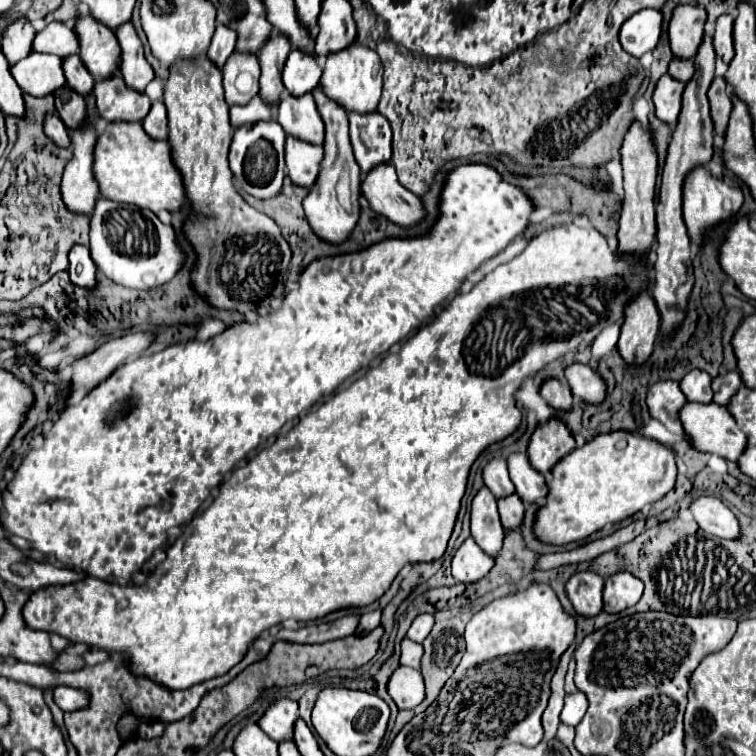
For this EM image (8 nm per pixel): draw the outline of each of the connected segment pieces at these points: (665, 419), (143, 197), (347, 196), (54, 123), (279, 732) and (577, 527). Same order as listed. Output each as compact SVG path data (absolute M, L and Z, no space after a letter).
M655 383L647 391L647 407L651 417L659 419L671 433L685 437L681 421L679 421L679 409L687 403L685 395L679 389L679 383Z
M107 123L105 131L97 137L93 151L93 171L101 195L109 201L129 203L159 213L163 209L177 211L185 201L183 179L171 161L167 141L153 141L141 123Z
M321 87L313 91L317 109L325 121L325 157L321 163L321 173L317 183L311 187L309 195L303 201L307 221L313 229L313 233L323 239L325 243L339 245L345 243L355 229L355 223L359 219L359 197L361 197L361 169L355 163L353 151L351 151L351 141L349 141L349 121L347 113L337 107L333 101L329 101L323 93Z
M45 115L45 123L43 123L43 131L45 135L59 147L71 147L71 137L69 137L69 129L63 125L63 121L59 119L59 115Z
M275 699L269 709L263 713L263 717L257 721L257 725L273 739L273 741L285 741L293 735L293 723L299 717L297 701L293 699Z
M627 431L597 435L591 443L585 443L583 447L577 447L569 455L565 455L563 461L555 465L555 471L551 471L551 479L547 481L549 493L541 509L535 513L533 535L547 545L567 545L573 541L583 541L601 527L627 519L635 515L643 505L659 501L665 493L673 489L675 477L677 477L677 465L673 451L663 447L661 443L651 441L647 437L635 437L633 433Z

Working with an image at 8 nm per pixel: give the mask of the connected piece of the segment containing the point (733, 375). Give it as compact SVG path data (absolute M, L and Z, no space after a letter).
M729 371L725 375L717 375L713 381L711 381L711 387L713 387L713 401L719 403L719 405L727 405L731 395L735 395L735 391L739 389L741 385L741 377L737 371Z

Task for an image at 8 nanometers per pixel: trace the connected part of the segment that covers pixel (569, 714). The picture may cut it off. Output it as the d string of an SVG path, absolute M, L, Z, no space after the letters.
M577 691L577 693L571 693L565 697L565 705L563 705L559 719L561 721L569 721L569 719L581 721L585 711L587 711L587 697L581 691Z

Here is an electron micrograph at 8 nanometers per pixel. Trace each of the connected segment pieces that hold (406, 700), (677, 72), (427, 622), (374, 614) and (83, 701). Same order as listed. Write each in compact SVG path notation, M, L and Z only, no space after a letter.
M399 665L387 681L387 693L399 709L415 709L425 697L421 673L411 667Z
M673 59L669 65L669 75L673 79L679 79L681 83L689 83L693 73L695 73L695 67L691 59Z
M417 615L407 631L407 637L415 643L423 643L425 637L431 633L431 629L433 629L433 615Z
M374 610L368 613L365 613L361 616L359 625L356 630L356 634L368 634L377 626L380 625L381 620L381 610Z
M57 685L53 691L55 703L61 707L61 711L77 711L89 707L89 695L83 689L73 689L67 685Z

